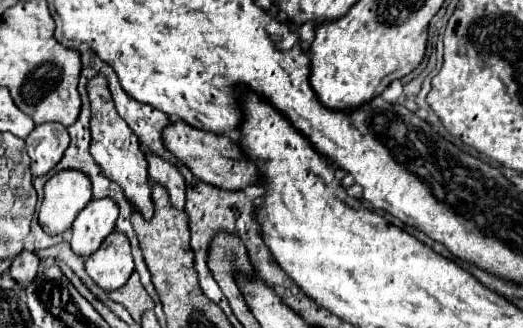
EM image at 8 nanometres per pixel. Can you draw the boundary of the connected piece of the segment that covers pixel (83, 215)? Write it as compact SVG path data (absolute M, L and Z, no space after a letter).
M111 198L91 200L77 214L71 226L71 248L75 254L87 258L91 256L101 242L113 232L119 208Z

